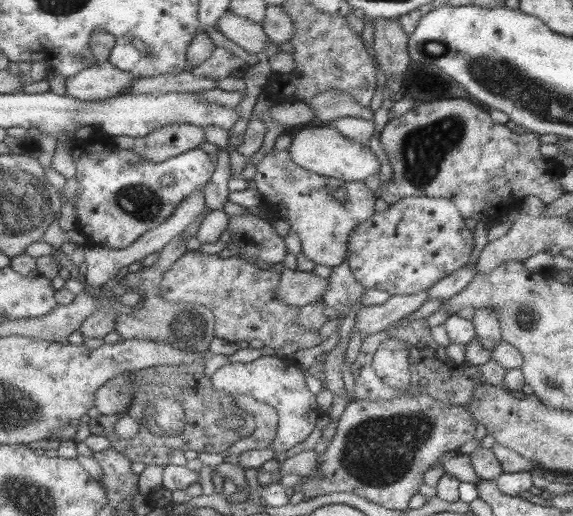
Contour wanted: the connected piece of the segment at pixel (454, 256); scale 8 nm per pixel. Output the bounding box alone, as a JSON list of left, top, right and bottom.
[343,195,474,295]

